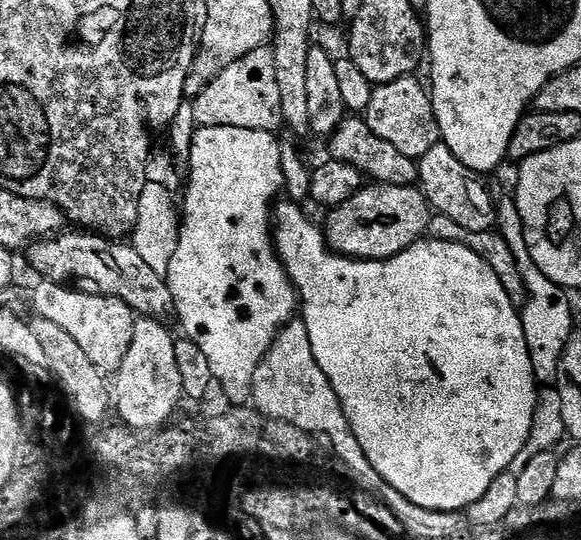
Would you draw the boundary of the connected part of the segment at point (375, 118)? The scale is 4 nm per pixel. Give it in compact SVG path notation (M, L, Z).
M415 77L399 78L393 82L377 85L370 96L370 104L366 111L366 121L374 132L374 136L382 136L382 140L394 144L402 156L420 159L430 152L430 148L441 145L442 139L438 120L434 116L432 95Z

